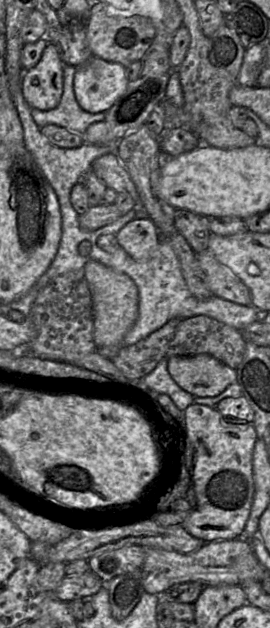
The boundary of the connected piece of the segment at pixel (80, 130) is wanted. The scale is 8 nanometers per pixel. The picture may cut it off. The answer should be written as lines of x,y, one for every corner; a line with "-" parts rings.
64,65
63,93
56,108
48,111
31,109
33,120
40,128
54,124
64,127
70,132
83,135
91,124
105,120
105,112
92,114
83,110
77,103
74,94
75,71
76,67

